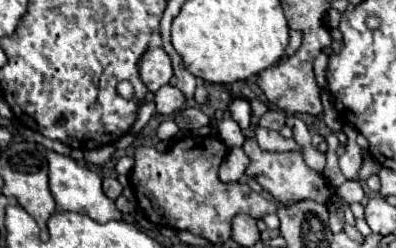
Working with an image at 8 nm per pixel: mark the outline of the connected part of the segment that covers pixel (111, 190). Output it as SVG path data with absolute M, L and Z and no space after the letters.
M105 177L103 179L103 191L109 199L117 199L121 195L121 183L115 177Z

